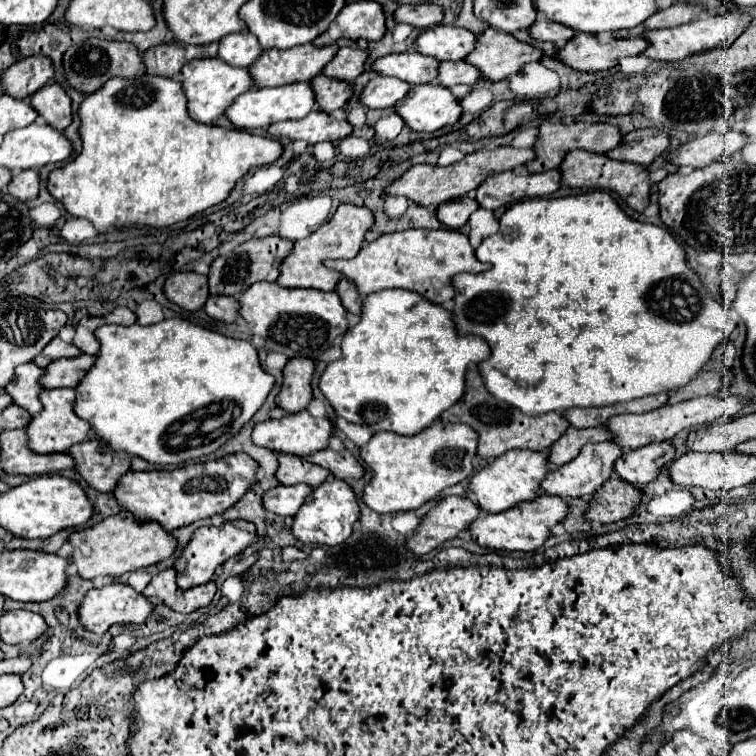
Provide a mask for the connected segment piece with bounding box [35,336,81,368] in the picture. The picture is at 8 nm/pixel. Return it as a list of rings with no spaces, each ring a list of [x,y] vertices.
[[[57,336],[57,338],[53,338],[51,344],[45,346],[43,352],[35,358],[35,364],[41,366],[41,368],[45,368],[45,366],[49,366],[51,362],[55,362],[55,360],[59,360],[59,358],[73,358],[73,356],[79,356],[79,354],[81,354],[81,352],[77,350],[75,344],[67,344],[67,342],[63,342],[63,340]]]

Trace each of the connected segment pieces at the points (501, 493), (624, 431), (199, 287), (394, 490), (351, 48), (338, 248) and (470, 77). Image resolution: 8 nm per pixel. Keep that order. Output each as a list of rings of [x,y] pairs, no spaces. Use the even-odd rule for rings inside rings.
[[[509,450],[507,454],[495,458],[489,466],[477,472],[469,484],[469,490],[475,492],[475,500],[485,512],[505,512],[521,502],[531,502],[543,494],[541,480],[551,472],[551,462],[545,452],[535,450]]]
[[[701,396],[701,398],[693,398],[693,400],[685,400],[679,402],[675,406],[661,406],[657,410],[645,412],[645,414],[623,414],[623,416],[615,416],[611,418],[611,422],[607,424],[611,428],[611,432],[615,434],[615,442],[619,446],[623,446],[623,450],[635,450],[653,442],[663,442],[673,438],[675,434],[679,434],[685,428],[693,428],[693,426],[701,426],[701,424],[711,424],[719,418],[731,418],[735,416],[745,404],[749,404],[749,398],[743,396],[725,396],[725,398],[717,398],[717,396]]]
[[[177,272],[167,278],[163,292],[179,308],[197,312],[203,308],[209,296],[207,276],[201,276],[197,272]]]
[[[437,420],[415,436],[377,432],[367,446],[361,446],[361,460],[373,470],[373,482],[365,486],[365,504],[379,514],[417,510],[421,504],[437,498],[441,490],[455,486],[473,474],[477,444],[479,436],[471,426],[443,420]]]
[[[339,38],[337,40],[337,54],[335,58],[323,68],[323,74],[329,78],[337,78],[337,80],[345,80],[345,82],[353,82],[361,72],[363,72],[363,64],[367,58],[367,52],[361,50],[357,46],[357,42],[347,40],[347,38]]]
[[[341,204],[333,218],[323,224],[319,230],[315,230],[311,236],[297,240],[291,254],[281,264],[281,276],[277,278],[279,286],[285,288],[319,288],[319,290],[335,290],[337,282],[343,278],[343,274],[325,268],[323,260],[327,258],[353,258],[359,254],[365,242],[365,234],[375,224],[375,216],[365,206],[355,204]]]
[[[465,60],[459,62],[441,62],[439,64],[439,74],[437,74],[437,84],[451,88],[455,84],[473,84],[481,78],[479,70],[469,66]]]

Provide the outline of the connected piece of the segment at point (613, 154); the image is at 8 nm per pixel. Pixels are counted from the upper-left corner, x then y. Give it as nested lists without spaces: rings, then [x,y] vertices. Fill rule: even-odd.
[[[643,128],[623,136],[621,146],[609,150],[607,156],[615,160],[625,160],[641,166],[653,164],[655,158],[669,150],[669,134],[659,128]]]

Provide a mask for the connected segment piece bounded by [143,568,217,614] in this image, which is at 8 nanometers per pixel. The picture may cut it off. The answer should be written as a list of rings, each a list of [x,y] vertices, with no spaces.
[[[165,568],[151,578],[151,582],[143,590],[143,594],[149,596],[149,598],[157,596],[171,610],[187,614],[187,612],[193,612],[193,610],[207,606],[213,600],[215,590],[217,590],[215,582],[207,582],[207,584],[201,584],[201,586],[195,586],[195,588],[189,588],[189,590],[181,590],[177,586],[175,568]]]

